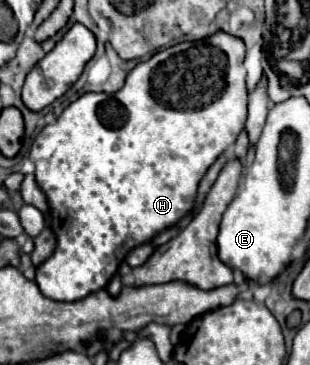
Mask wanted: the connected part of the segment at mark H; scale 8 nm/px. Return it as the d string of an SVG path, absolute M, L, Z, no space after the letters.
M223 31L197 43L177 43L137 63L117 93L85 93L65 107L55 123L41 129L29 157L35 163L37 183L49 199L51 229L57 237L53 255L37 267L35 281L45 297L77 301L103 289L131 249L173 227L193 207L199 181L245 127L247 71L243 57L243 41Z

